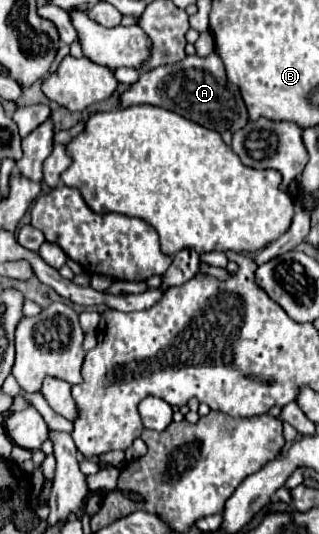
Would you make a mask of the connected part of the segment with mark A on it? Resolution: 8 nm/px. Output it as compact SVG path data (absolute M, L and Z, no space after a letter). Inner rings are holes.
M194 54L194 56L186 56L182 62L176 62L174 66L160 66L150 72L142 72L140 80L132 84L132 88L124 92L120 100L122 108L132 104L152 104L172 110L220 134L226 130L230 132L242 130L248 124L248 110L240 96L240 88L226 78L222 60L216 54L210 54L206 58Z

